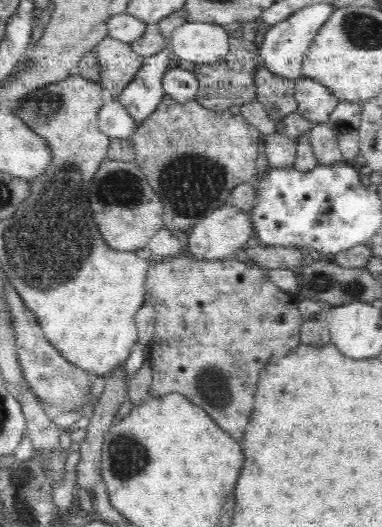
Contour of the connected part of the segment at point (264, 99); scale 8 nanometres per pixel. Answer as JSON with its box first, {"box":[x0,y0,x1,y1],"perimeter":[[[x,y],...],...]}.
{"box":[255,63,298,125],"perimeter":[[[260,63],[258,71],[255,72],[255,86],[256,99],[263,105],[274,125],[297,111],[298,102],[294,97],[295,80],[274,75]]]}

